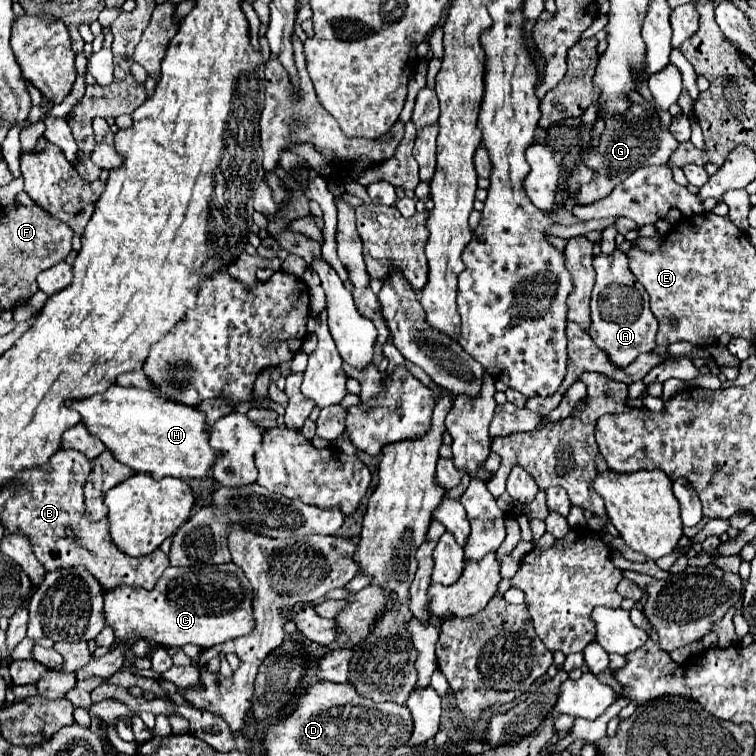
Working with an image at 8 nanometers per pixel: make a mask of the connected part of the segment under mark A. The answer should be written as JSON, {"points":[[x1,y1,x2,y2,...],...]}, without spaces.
{"points":[[614,251,614,255,598,255,594,257,596,269,596,285,590,297,590,329,588,335,592,341,602,349,612,365,626,367,630,365,640,353,656,349,656,331,658,323,648,305,646,289,632,289,640,287,632,271,628,269,628,257,622,251]]}

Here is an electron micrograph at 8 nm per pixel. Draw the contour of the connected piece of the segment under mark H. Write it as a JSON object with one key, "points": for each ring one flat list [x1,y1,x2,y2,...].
{"points":[[112,385,102,395,90,395,86,399,72,399,66,401,66,405,80,413,82,425,90,435,96,435,108,451,112,451,114,459,122,465,128,465,134,473,150,473,154,479,162,477,178,477,178,479,204,479,208,471,214,465,216,453,212,451,208,437,210,433,204,431,204,415,192,407,176,405,166,401,164,397,158,397,150,391,142,389,130,389,130,387,118,387]]}

